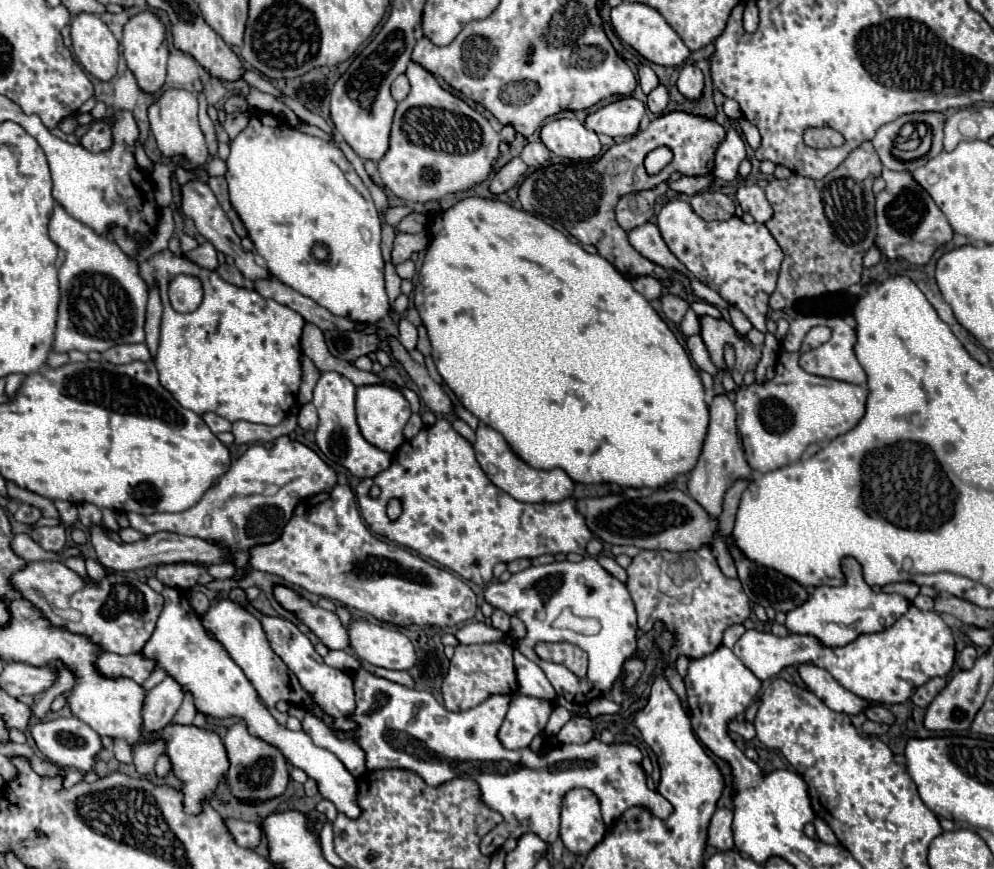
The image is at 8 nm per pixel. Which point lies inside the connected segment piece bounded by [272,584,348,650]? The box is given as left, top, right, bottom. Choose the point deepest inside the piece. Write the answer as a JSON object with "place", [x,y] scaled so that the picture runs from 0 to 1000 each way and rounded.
{"place":[326,718]}

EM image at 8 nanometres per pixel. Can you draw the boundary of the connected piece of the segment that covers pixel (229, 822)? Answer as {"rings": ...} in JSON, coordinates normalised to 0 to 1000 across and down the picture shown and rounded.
{"rings":[[[225,941],[225,948],[229,953],[229,960],[235,964],[235,969],[243,976],[258,976],[262,971],[264,957],[262,951],[256,946],[245,946],[237,941]]]}

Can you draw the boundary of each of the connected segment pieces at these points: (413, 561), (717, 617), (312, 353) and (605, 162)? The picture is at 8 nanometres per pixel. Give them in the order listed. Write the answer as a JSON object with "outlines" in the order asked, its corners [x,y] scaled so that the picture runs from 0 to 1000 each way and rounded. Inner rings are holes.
{"outlines":[[[[340,557],[334,566],[324,566],[304,575],[296,587],[294,598],[288,603],[282,621],[270,628],[258,628],[254,631],[252,638],[254,638],[252,642],[254,654],[282,663],[290,672],[296,672],[300,677],[306,677],[314,684],[332,690],[340,690],[348,697],[370,704],[376,711],[396,720],[412,720],[412,718],[439,720],[439,723],[461,720],[477,711],[481,702],[479,684],[475,681],[473,674],[469,674],[465,665],[429,647],[414,633],[380,621],[364,601],[354,564],[344,557]]],[[[704,631],[702,635],[694,635],[694,642],[700,647],[706,663],[706,672],[698,679],[694,695],[676,690],[676,686],[668,686],[662,679],[662,654],[666,649],[666,635],[646,633],[640,642],[636,642],[636,649],[630,654],[632,658],[630,674],[640,695],[642,723],[654,725],[660,713],[670,716],[672,723],[680,727],[680,743],[674,750],[676,759],[680,759],[684,753],[690,753],[692,757],[706,757],[708,753],[714,753],[726,741],[726,730],[732,720],[736,720],[738,716],[748,718],[748,713],[755,709],[755,690],[748,684],[744,667],[742,665],[734,667],[724,658],[714,631]],[[646,670],[652,670],[652,674]]],[[[312,371],[306,373],[304,377],[304,389],[302,389],[302,398],[304,398],[304,405],[318,419],[318,423],[322,428],[328,428],[328,426],[336,426],[348,435],[352,435],[356,440],[356,444],[368,444],[368,442],[380,442],[380,440],[386,440],[384,435],[380,435],[378,430],[374,428],[366,428],[366,426],[360,426],[356,419],[350,419],[338,410],[332,407],[328,394],[326,394],[326,384],[320,375],[314,375]]],[[[672,129],[662,133],[652,143],[650,150],[630,159],[624,166],[618,166],[602,186],[561,186],[561,189],[549,189],[535,198],[523,214],[521,230],[525,239],[533,246],[541,246],[543,251],[559,255],[559,249],[563,258],[586,281],[590,276],[600,283],[602,292],[610,297],[624,315],[630,320],[642,320],[642,318],[656,318],[656,320],[670,320],[670,313],[666,306],[650,299],[644,295],[632,278],[632,269],[622,260],[618,251],[618,237],[624,230],[624,226],[632,221],[644,221],[654,219],[662,214],[664,209],[670,209],[676,198],[684,198],[690,203],[702,203],[702,200],[714,200],[718,196],[718,177],[722,166],[728,161],[730,150],[714,136],[698,133],[690,129]],[[672,168],[678,175],[678,184],[660,203],[652,203],[648,198],[648,180],[662,170]]]]}

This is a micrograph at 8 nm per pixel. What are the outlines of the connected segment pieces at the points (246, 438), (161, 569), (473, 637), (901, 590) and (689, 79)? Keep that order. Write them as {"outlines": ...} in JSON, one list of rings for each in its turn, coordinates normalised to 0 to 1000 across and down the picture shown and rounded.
{"outlines":[[[[290,476],[286,486],[278,490],[239,483],[233,488],[233,499],[237,502],[237,511],[256,511],[256,509],[276,509],[280,502],[296,497],[296,493],[298,493],[298,476]]],[[[181,649],[181,651],[159,651],[157,665],[171,677],[189,679],[197,672],[211,672],[215,665],[203,649]]],[[[473,716],[473,718],[467,718],[465,723],[461,723],[457,727],[461,741],[487,741],[487,739],[505,739],[511,734],[509,727],[497,723],[497,720],[491,720],[487,716]]],[[[899,670],[899,672],[891,672],[887,679],[889,681],[903,681],[907,686],[911,686],[913,690],[920,690],[920,686],[926,681],[926,677],[920,670]]],[[[688,74],[688,78],[684,81],[684,87],[682,87],[682,104],[694,115],[704,113],[706,104],[708,104],[708,87],[702,76]]]]}

